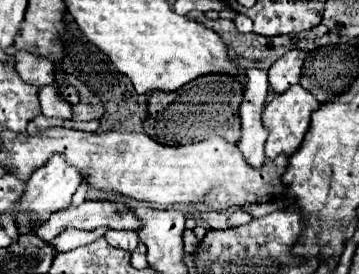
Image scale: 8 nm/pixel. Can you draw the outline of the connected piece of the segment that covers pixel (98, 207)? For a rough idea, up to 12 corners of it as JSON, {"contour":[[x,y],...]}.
{"contour":[[84,201],[52,213],[36,237],[50,243],[66,227],[138,229],[132,209]]}

